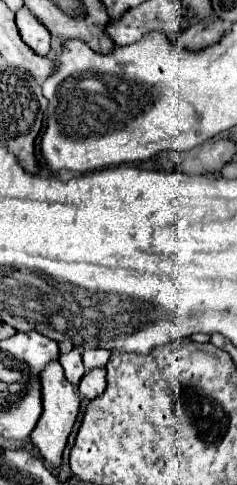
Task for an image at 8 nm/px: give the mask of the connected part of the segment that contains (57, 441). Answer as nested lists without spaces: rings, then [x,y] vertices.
[[[58,361],[48,363],[44,367],[44,371],[40,373],[40,391],[42,391],[42,415],[40,415],[34,431],[30,433],[30,439],[40,449],[42,457],[46,461],[50,461],[52,465],[60,465],[62,451],[66,447],[66,439],[68,439],[72,425],[76,421],[76,415],[78,415],[80,399],[78,399],[74,385],[70,385],[70,381],[66,381],[64,369],[60,367]]]

